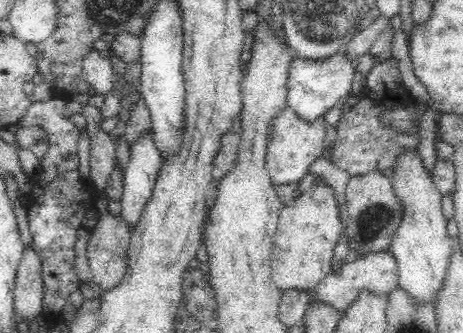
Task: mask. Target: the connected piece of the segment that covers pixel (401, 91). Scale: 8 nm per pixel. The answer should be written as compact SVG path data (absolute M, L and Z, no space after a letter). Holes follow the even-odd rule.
M389 58L377 60L367 71L364 87L359 93L358 103L347 113L343 113L336 125L336 142L330 159L339 169L347 171L351 176L366 175L371 172L382 172L392 169L397 163L397 157L410 151L418 151L419 122L422 109L417 106L410 92L403 84L403 77L399 70L397 59ZM397 107L413 108L414 130L401 132L385 124L384 112L391 112Z

